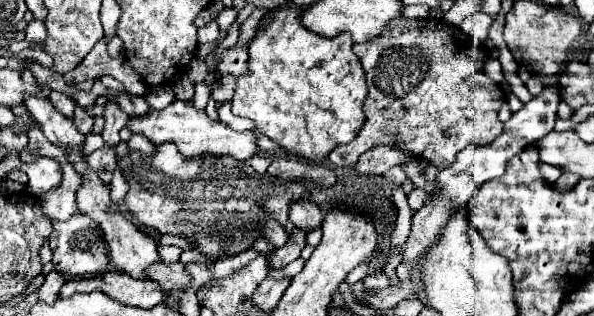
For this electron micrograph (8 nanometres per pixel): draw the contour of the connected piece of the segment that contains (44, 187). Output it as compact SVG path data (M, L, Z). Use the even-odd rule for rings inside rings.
M36 158L30 164L20 166L28 174L28 190L32 196L42 196L48 190L54 190L62 182L62 168L54 158Z

